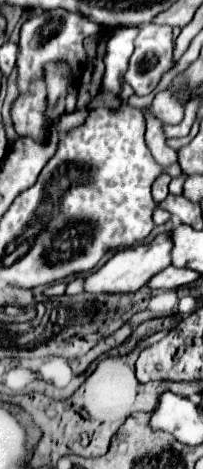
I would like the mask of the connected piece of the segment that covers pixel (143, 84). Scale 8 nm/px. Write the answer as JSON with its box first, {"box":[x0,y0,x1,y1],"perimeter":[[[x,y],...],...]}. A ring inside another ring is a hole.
{"box":[126,24,172,96],"perimeter":[[[156,24],[140,26],[126,70],[126,82],[132,90],[138,96],[152,94],[162,76],[172,68],[172,28]]]}

